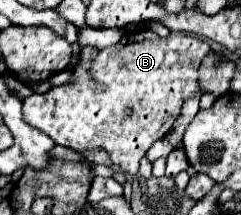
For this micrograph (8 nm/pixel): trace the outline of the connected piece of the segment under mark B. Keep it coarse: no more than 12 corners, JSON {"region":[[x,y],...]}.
{"region":[[150,28],[82,48],[26,124],[122,172],[170,132],[212,48]]}

